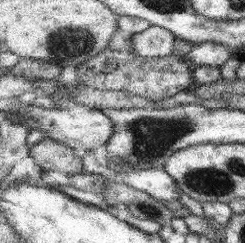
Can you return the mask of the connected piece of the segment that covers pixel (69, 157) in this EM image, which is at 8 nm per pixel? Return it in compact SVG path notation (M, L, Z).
M46 138L30 148L34 162L44 171L59 171L68 175L83 173L82 159L72 147Z

